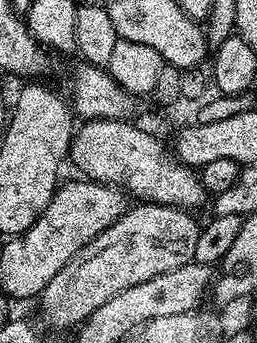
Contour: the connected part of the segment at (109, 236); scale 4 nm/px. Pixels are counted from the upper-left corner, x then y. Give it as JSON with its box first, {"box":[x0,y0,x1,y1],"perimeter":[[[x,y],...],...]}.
{"box":[40,202,200,327],"perimeter":[[[139,202],[131,206],[108,229],[104,229],[88,245],[75,253],[72,261],[48,281],[40,296],[42,307],[46,310],[46,319],[58,327],[74,327],[86,322],[86,318],[104,301],[116,297],[116,293],[124,293],[124,289],[132,289],[132,285],[140,285],[140,281],[148,281],[152,277],[160,277],[160,273],[168,273],[172,269],[180,269],[180,265],[191,262],[196,253],[196,237],[200,223],[193,219],[189,210],[180,207],[169,207],[163,203]]]}

